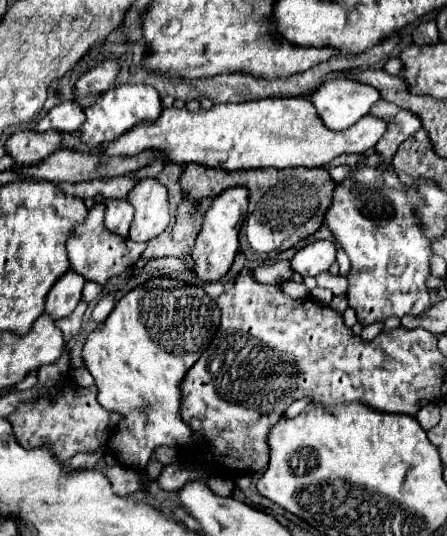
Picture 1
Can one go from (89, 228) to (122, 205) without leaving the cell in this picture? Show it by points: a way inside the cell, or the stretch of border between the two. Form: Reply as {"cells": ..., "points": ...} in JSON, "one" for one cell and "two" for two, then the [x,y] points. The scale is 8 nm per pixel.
{"cells":"two","points":[[103,200],[106,204],[106,212],[104,217],[104,225],[106,226],[106,229],[110,233],[119,235],[120,237],[129,238]]}

